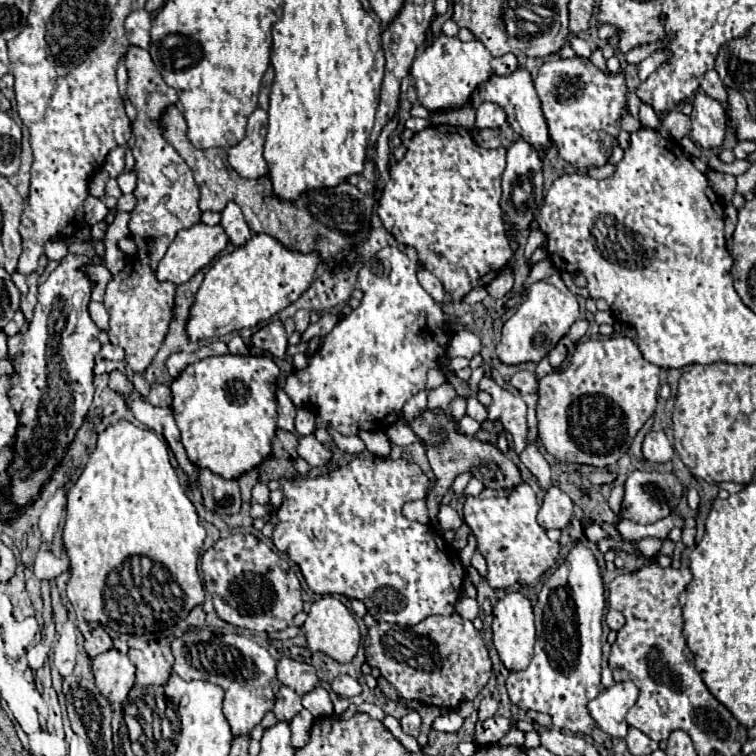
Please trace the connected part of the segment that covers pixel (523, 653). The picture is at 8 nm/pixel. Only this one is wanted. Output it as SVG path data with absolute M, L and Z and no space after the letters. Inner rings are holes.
M508 593L504 599L500 599L494 605L494 647L498 651L500 661L508 671L522 671L528 667L532 659L532 647L534 647L534 613L530 601L522 593Z

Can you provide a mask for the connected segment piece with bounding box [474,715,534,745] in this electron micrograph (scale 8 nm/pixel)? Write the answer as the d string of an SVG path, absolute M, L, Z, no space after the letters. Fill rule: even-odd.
M494 715L494 717L490 717L482 723L476 723L474 741L478 745L492 745L492 743L498 743L510 729L532 731L534 725L532 725L532 721L516 721L516 719L510 719L510 717Z

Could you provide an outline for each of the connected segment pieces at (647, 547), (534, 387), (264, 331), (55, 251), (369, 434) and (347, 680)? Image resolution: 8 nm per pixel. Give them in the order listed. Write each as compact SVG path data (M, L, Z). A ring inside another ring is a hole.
M644 537L644 539L638 541L638 553L644 559L652 559L660 551L660 545L662 545L660 539L656 539L656 537Z
M520 371L520 373L516 373L516 375L512 377L510 385L516 387L522 395L526 395L526 393L536 393L536 391L538 391L538 379L536 379L534 373L530 373L530 371Z
M272 319L268 325L264 325L260 331L256 331L252 335L252 344L258 349L264 349L268 353L272 353L274 357L286 359L288 353L288 339L286 339L286 331L280 319Z
M54 239L54 241L46 243L46 255L48 255L48 259L62 261L66 257L66 253L68 253L68 245L62 239Z
M364 431L360 433L360 439L366 443L366 449L376 457L388 457L392 451L392 443L382 431Z
M340 675L340 677L336 677L330 687L332 687L332 691L334 691L336 695L346 697L346 699L352 699L352 697L360 695L360 691L362 691L360 683L358 683L356 679L352 679L350 675Z

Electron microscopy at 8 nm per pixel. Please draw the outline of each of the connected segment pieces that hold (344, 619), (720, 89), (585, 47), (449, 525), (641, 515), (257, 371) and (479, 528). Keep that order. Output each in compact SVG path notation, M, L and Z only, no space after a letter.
M324 595L318 601L312 603L312 609L306 617L304 623L306 629L306 639L308 639L308 647L312 651L322 651L326 655L330 655L334 661L338 663L350 663L360 647L360 631L358 631L358 623L354 621L352 613L346 609L346 605L332 597L332 595Z
M714 69L708 71L708 73L704 75L704 79L702 79L702 83L700 83L700 89L702 89L706 95L710 95L712 99L720 101L722 105L726 103L726 91L724 91L724 85L722 85L722 81L720 81L720 77L718 77L718 73L716 73Z
M570 35L570 37L568 37L568 45L570 45L572 51L574 51L576 55L580 55L580 57L590 57L590 53L592 53L592 47L590 47L584 39L580 39L578 35Z
M441 504L437 515L438 525L435 526L436 531L445 533L448 530L456 531L463 523L463 519L458 512L449 505Z
M634 471L626 479L620 515L640 525L650 525L676 511L682 485L672 473Z
M222 355L222 357L206 357L198 363L192 363L188 365L172 383L170 383L170 391L172 391L172 413L174 413L174 419L176 419L176 425L178 429L182 431L182 443L188 451L188 457L190 461L200 467L200 469L210 469L212 473L224 477L224 479L238 479L240 475L244 475L246 471L250 469L256 469L260 467L270 455L272 455L272 441L274 441L274 435L276 435L276 377L278 377L278 367L276 363L266 357L266 355Z
M528 483L512 489L484 489L478 497L466 497L464 521L476 535L478 551L488 561L485 579L492 589L514 585L514 577L524 587L536 587L540 577L556 563L560 547L536 523L536 513L536 493Z

